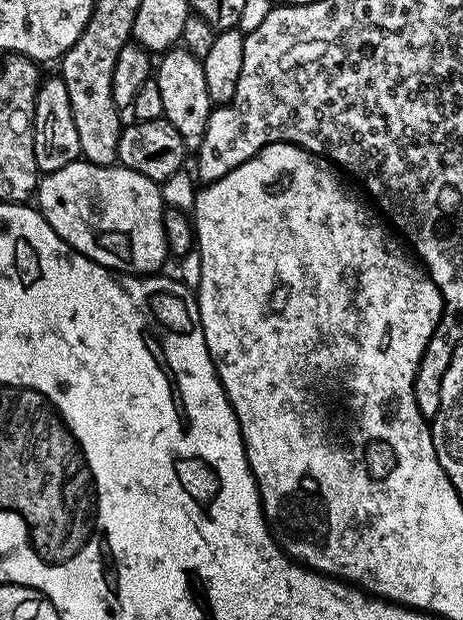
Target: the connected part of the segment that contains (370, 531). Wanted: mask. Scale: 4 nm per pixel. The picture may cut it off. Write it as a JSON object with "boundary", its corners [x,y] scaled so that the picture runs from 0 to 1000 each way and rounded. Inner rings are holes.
{"boundary":[[[579,232],[533,261],[508,268],[508,274],[449,292],[419,319],[413,340],[421,400],[428,408],[434,405],[434,440],[425,445],[421,476],[438,545],[473,616],[508,661],[538,756],[564,798],[564,824],[572,827],[572,840],[594,848],[598,877],[618,897],[674,923],[724,929],[840,968],[832,955],[832,758],[840,761],[849,752],[832,752],[832,597],[901,597],[918,560],[952,518],[957,492],[952,471],[927,440],[886,411],[877,395],[832,369],[834,356],[803,334],[797,337],[728,282],[730,273],[708,256],[644,232]],[[743,632],[754,637],[754,679],[734,703],[711,679],[702,645]]]}

